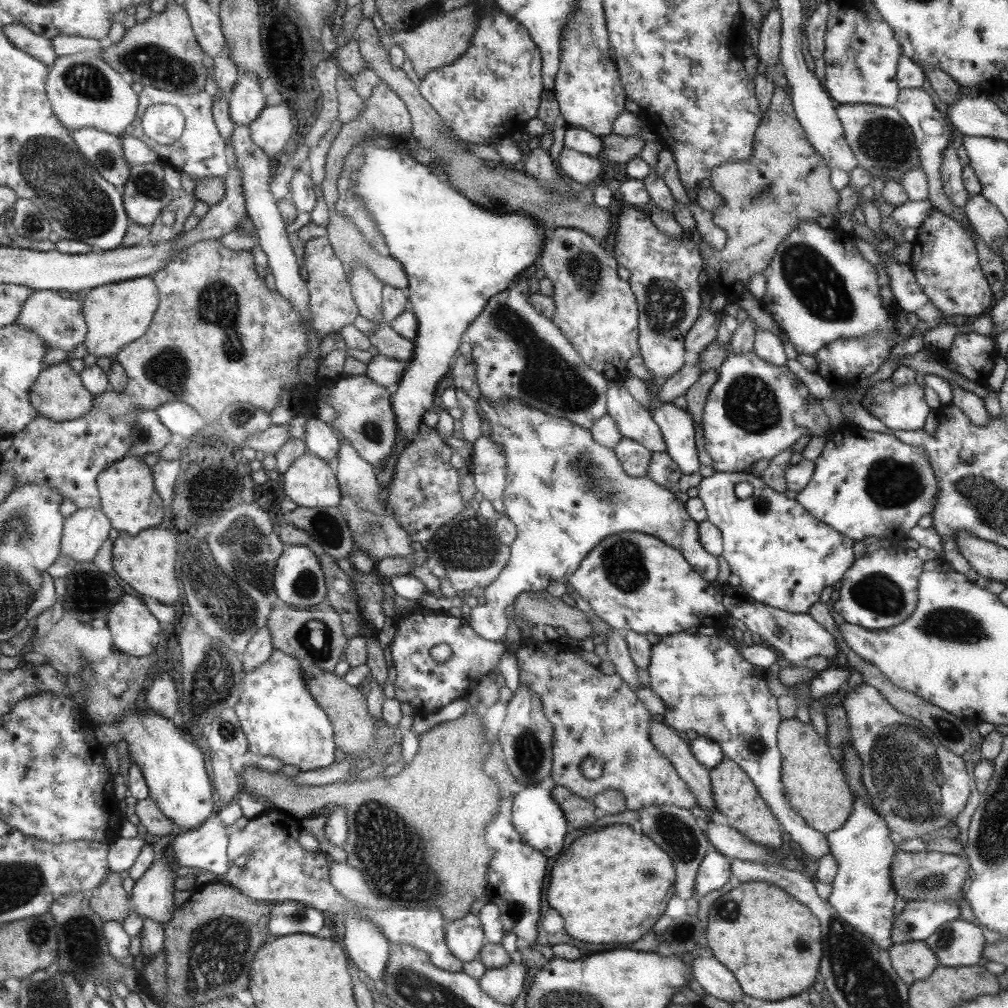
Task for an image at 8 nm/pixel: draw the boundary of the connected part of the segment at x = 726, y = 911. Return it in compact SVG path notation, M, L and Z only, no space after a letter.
M741 882L728 894L720 896L714 902L709 914L708 934L706 934L708 946L714 952L714 956L720 958L720 962L724 962L724 966L736 970L736 978L740 978L740 986L748 990L748 996L772 1002L796 996L814 984L822 960L820 923L809 908L800 904L784 889L768 882Z

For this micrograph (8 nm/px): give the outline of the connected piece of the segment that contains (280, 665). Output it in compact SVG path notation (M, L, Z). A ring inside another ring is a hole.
M274 649L267 662L244 675L241 693L233 710L236 712L242 731L249 742L249 750L254 754L278 758L284 764L297 766L300 772L327 769L328 766L335 764L334 752L337 748L335 731L330 716L326 714L326 711L308 690L301 664L302 662L292 658L291 655Z

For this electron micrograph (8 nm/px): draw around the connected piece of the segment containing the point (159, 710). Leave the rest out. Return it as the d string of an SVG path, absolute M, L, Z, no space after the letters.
M164 672L156 677L145 694L148 706L160 717L173 720L180 716L178 702L180 696L172 677Z

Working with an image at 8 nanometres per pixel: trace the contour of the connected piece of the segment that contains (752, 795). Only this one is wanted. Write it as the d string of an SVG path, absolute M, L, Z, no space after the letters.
M724 757L722 762L711 771L711 786L714 790L716 807L728 818L728 826L738 830L753 843L758 843L772 849L779 849L782 844L782 828L775 813L767 804L767 800L752 782L751 776L738 763Z

